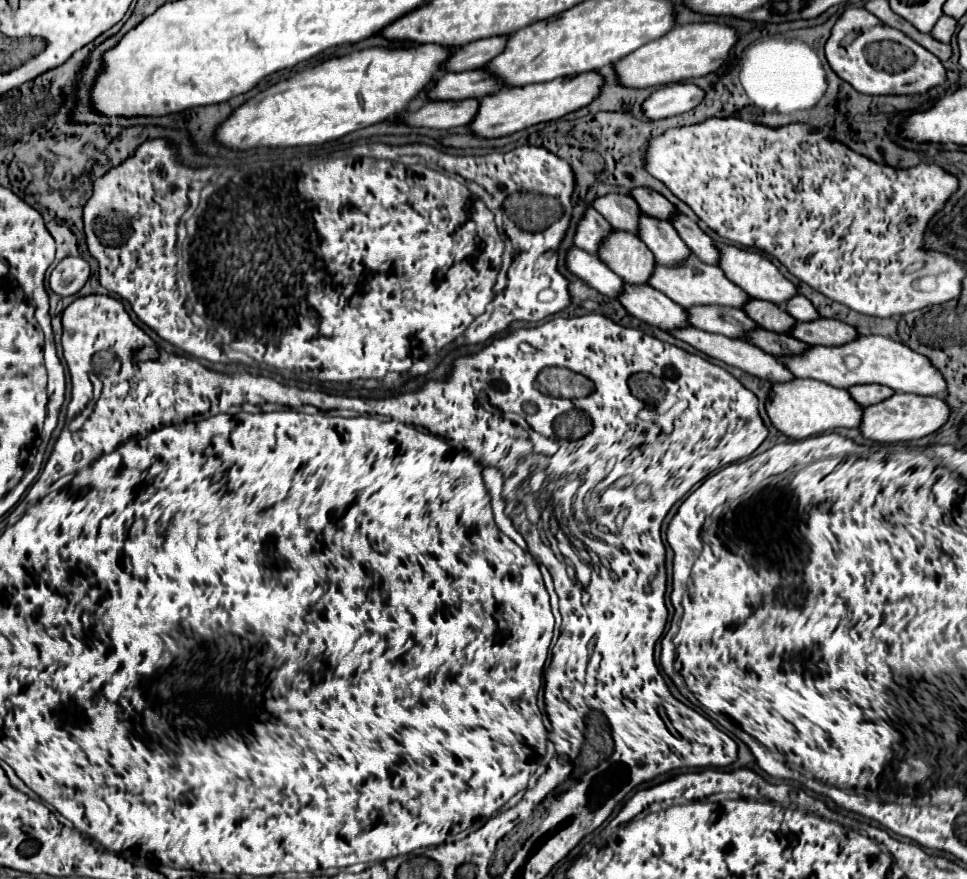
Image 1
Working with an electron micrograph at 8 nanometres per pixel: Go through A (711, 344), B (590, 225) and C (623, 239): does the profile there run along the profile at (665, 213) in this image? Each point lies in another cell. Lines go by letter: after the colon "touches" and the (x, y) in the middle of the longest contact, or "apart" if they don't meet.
A: apart
B: apart
C: apart

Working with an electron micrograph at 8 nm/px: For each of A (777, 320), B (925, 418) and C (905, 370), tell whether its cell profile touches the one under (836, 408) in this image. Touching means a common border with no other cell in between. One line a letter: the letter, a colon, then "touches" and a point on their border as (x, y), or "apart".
A: apart
B: touches (860, 417)
C: touches (821, 381)

